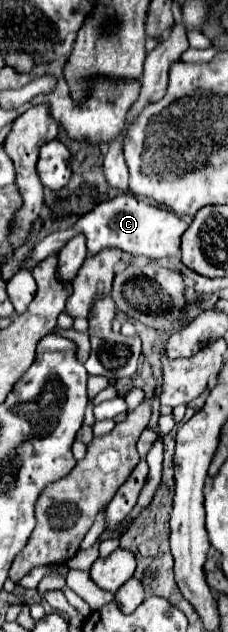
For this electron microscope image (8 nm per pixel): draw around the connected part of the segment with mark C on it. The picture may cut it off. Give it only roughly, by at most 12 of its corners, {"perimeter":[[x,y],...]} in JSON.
{"perimeter":[[122,193],[74,227],[36,241],[36,267],[78,233],[104,247],[148,259],[180,251],[188,227],[172,211]]}

